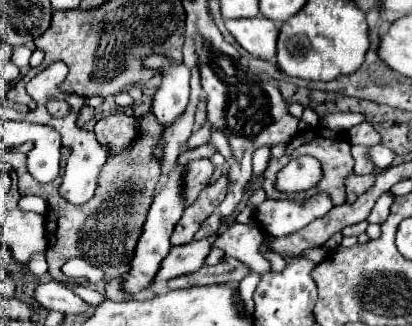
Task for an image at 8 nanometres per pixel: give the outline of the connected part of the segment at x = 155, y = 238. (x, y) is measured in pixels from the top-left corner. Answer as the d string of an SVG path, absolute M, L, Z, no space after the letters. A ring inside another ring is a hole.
M173 167L171 173L169 173L169 183L163 191L159 191L151 203L151 209L147 213L147 219L145 219L145 225L143 225L143 233L137 241L137 247L135 247L135 253L133 253L133 259L129 263L129 273L123 277L123 293L127 297L133 297L135 293L139 291L145 291L151 287L159 267L161 267L161 261L167 257L171 245L169 245L169 237L175 229L175 223L181 219L183 215L183 199L181 199L181 179L183 179L183 167Z

